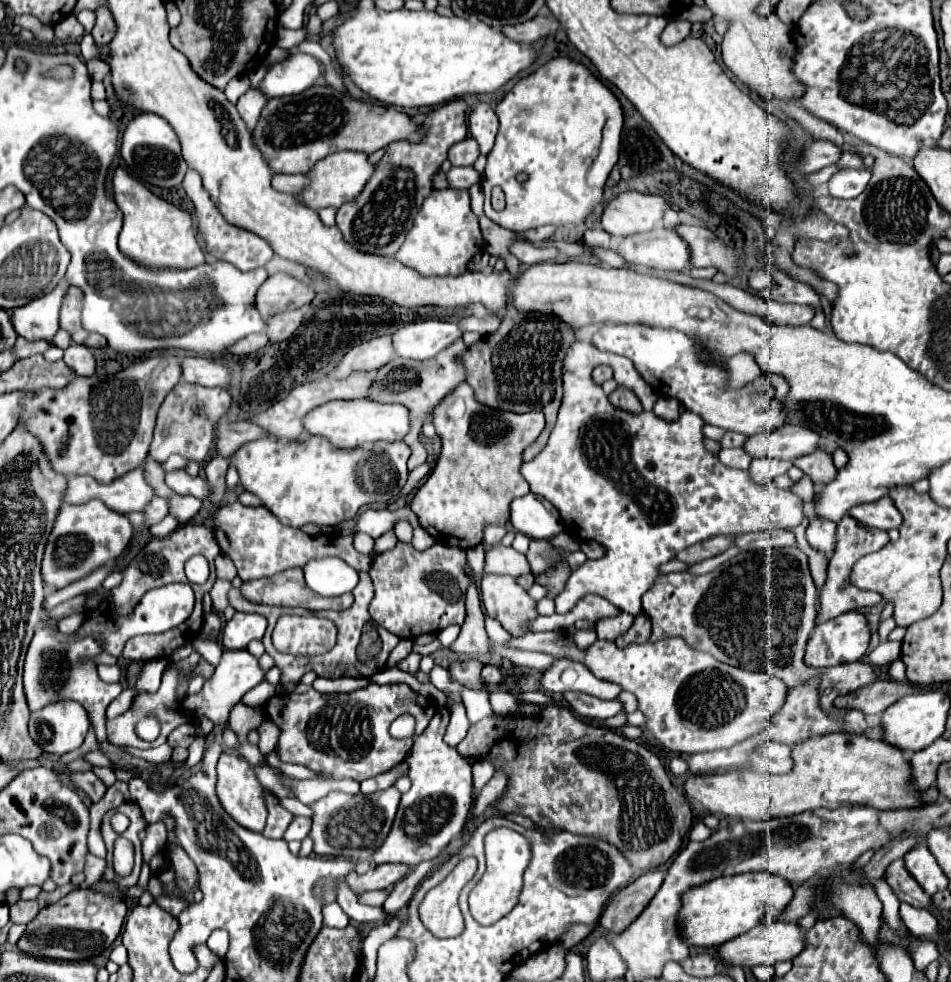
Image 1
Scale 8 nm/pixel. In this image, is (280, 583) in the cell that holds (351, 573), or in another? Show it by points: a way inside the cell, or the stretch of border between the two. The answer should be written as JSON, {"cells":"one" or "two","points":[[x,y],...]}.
{"cells":"two","points":[[303,569],[307,586],[321,596],[335,597],[341,596],[341,594],[352,593]]}

